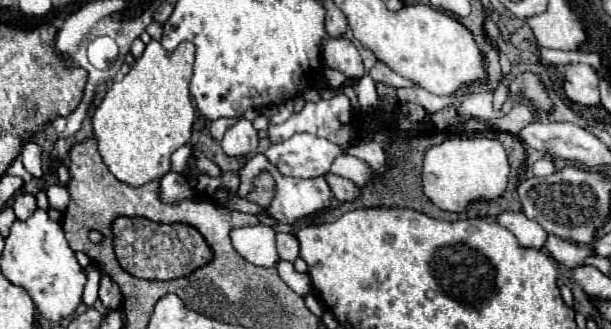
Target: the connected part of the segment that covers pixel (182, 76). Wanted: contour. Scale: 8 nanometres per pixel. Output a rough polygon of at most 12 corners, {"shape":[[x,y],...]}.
{"shape":[[151,41],[93,113],[109,171],[131,187],[191,139],[195,49]]}

